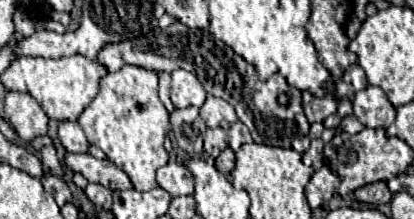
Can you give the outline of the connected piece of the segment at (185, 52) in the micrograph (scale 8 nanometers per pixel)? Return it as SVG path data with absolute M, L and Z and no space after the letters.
M176 21L170 27L154 29L140 39L108 43L100 49L96 61L104 65L110 73L118 71L122 65L138 65L158 73L172 73L176 71L178 63L178 67L194 71L210 95L228 101L236 109L238 119L250 129L250 135L256 143L292 147L292 137L308 135L308 121L302 109L302 93L298 93L298 89L290 89L290 85L286 85L286 81L278 75L262 83L250 63L246 63L230 47L214 39L204 29L190 29Z

